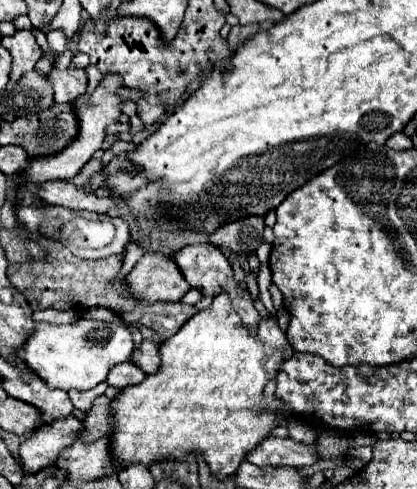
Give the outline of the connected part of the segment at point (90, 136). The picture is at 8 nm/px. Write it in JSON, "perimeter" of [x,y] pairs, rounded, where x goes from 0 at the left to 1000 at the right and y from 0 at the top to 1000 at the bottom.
{"perimeter":[[[254,151],[249,164],[235,172],[235,180],[221,192],[206,192],[206,196],[197,196],[197,200],[187,200],[177,209],[177,225],[187,233],[187,254],[192,254],[187,282],[158,307],[149,307],[134,319],[106,319],[106,323],[77,323],[72,327],[72,339],[67,339],[67,348],[58,348],[53,372],[48,372],[43,389],[38,389],[38,397],[43,397],[43,413],[38,417],[72,417],[72,421],[91,417],[86,405],[77,405],[77,397],[67,397],[67,389],[58,389],[58,372],[96,376],[96,372],[110,372],[110,368],[168,368],[197,348],[197,339],[245,299],[245,286],[254,278],[254,258],[269,254],[269,249],[283,249],[283,237],[293,233],[288,229],[293,200],[283,196],[288,180],[293,180],[293,172],[278,160],[278,151]]]}

